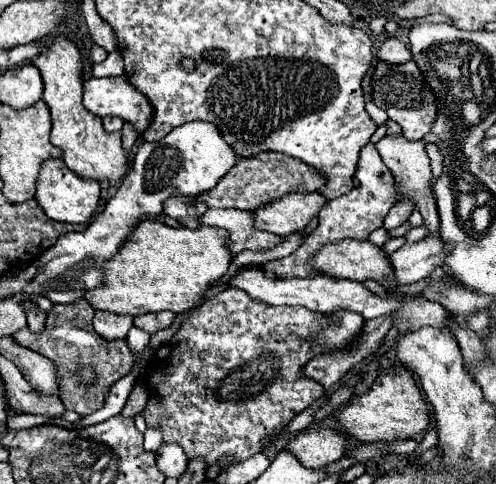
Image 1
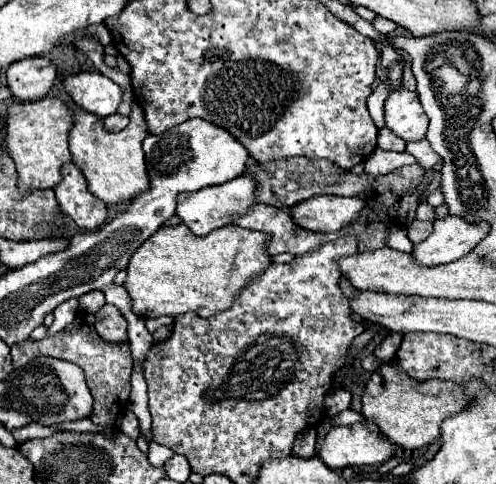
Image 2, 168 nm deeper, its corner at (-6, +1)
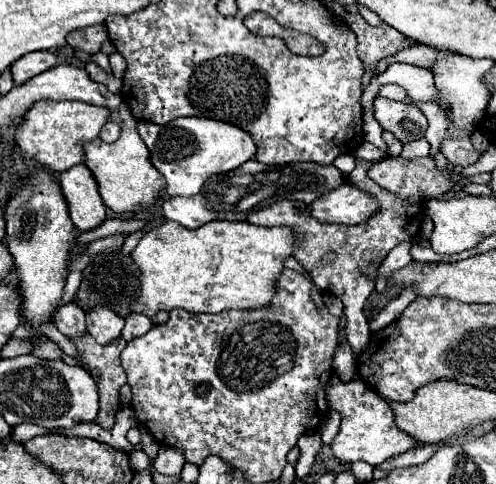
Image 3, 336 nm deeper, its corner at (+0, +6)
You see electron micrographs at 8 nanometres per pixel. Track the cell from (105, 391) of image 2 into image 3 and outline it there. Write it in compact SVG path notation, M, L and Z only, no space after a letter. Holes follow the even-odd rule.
M86 334L80 340L74 340L80 352L80 366L84 366L88 372L92 372L98 392L100 392L100 412L96 418L96 424L104 430L110 430L114 426L114 416L120 410L118 390L122 384L126 384L124 368L120 366L120 352L126 346L124 338L118 338L116 342L110 342L106 346L100 346L90 334ZM94 370L100 374L100 378L94 374Z

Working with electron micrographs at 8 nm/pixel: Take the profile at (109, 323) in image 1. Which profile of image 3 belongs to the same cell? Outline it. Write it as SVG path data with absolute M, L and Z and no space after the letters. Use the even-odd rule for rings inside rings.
M94 308L92 312L86 314L86 324L88 334L98 344L108 344L120 336L124 328L124 318L114 314L110 308Z

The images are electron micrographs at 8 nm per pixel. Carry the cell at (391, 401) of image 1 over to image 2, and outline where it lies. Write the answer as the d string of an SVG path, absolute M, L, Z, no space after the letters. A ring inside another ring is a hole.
M384 363L376 373L372 373L366 391L362 395L362 415L370 419L390 441L404 449L418 449L422 445L432 443L440 435L440 423L466 407L466 397L462 395L462 387L454 381L440 381L440 379L430 379L430 381L416 381L410 379L410 375L404 375L404 371L394 365L394 363Z

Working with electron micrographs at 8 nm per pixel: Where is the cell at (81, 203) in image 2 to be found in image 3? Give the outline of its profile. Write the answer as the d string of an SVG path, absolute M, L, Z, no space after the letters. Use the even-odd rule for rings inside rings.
M76 164L62 172L60 186L70 208L70 218L80 232L92 230L106 220L106 206L98 194L98 182L86 164Z

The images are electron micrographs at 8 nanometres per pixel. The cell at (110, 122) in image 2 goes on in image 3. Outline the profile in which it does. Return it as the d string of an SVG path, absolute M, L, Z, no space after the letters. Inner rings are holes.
M108 122L108 124L104 124L104 128L102 128L102 132L100 132L100 138L104 140L104 142L116 142L118 140L118 136L120 136L120 126L116 124L116 122Z

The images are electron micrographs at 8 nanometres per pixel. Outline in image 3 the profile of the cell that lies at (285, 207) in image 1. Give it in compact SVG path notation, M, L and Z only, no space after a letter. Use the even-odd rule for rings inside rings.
M346 182L340 188L312 202L310 210L314 218L318 218L320 222L360 224L366 222L370 216L374 216L380 208L372 194Z

